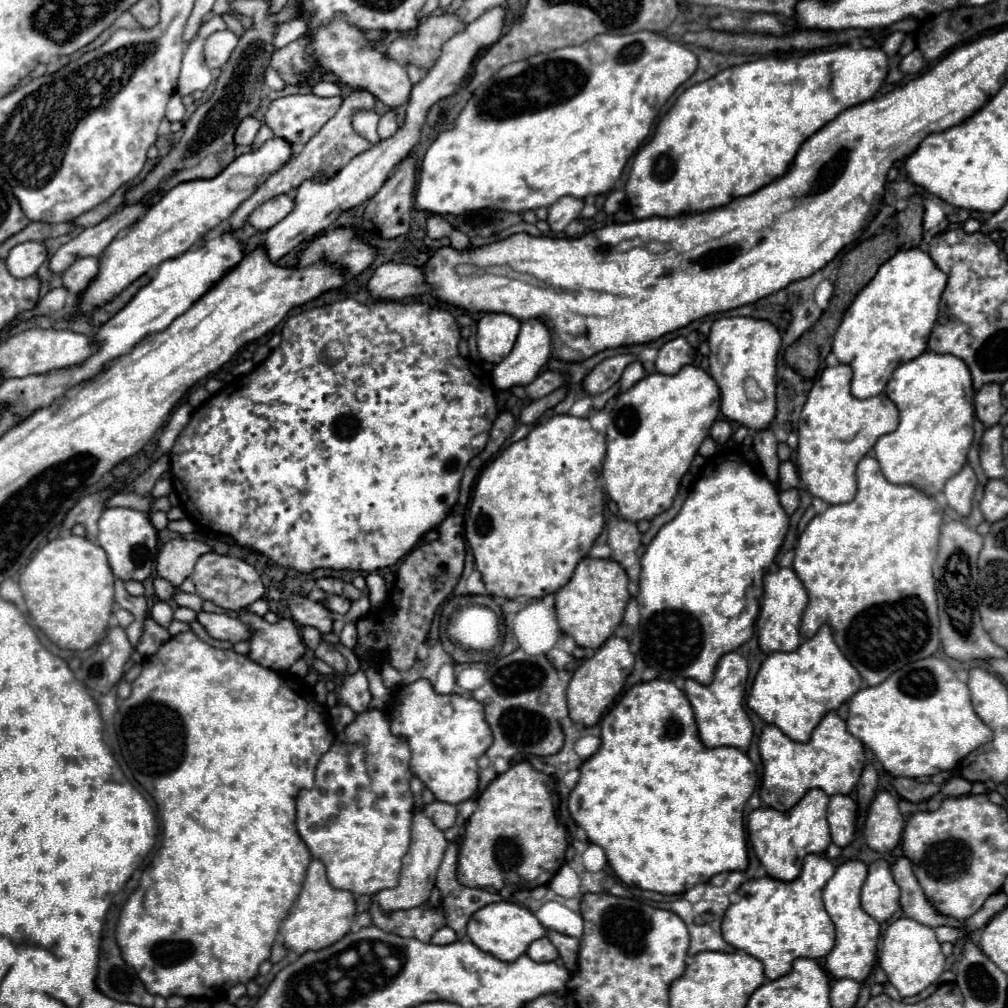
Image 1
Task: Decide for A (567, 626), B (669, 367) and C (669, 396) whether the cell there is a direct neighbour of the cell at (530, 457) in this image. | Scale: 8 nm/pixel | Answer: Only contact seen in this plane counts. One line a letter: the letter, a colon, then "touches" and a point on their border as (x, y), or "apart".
A: touches (572, 573)
B: apart
C: touches (601, 465)

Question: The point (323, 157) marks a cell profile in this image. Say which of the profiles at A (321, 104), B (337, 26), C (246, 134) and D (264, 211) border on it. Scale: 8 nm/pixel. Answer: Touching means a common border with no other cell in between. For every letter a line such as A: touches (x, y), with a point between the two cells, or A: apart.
A: touches (326, 122)
B: touches (367, 90)
C: apart
D: touches (263, 203)

